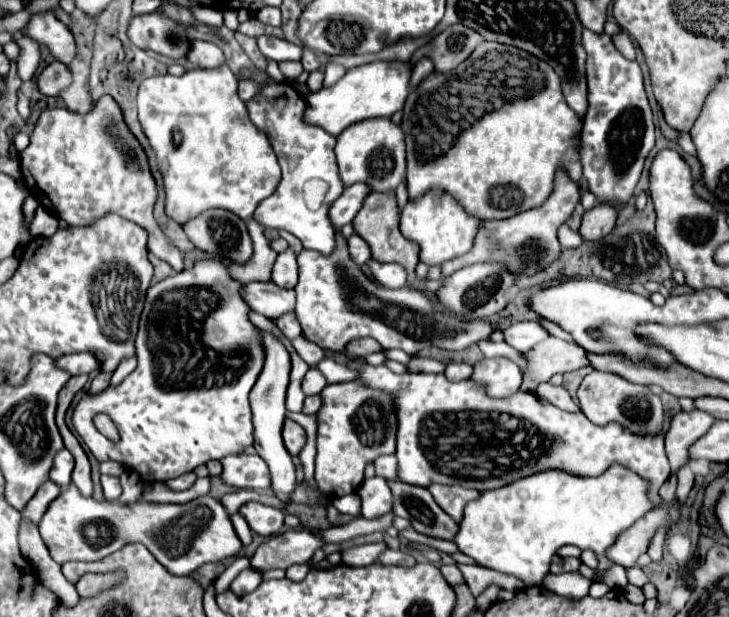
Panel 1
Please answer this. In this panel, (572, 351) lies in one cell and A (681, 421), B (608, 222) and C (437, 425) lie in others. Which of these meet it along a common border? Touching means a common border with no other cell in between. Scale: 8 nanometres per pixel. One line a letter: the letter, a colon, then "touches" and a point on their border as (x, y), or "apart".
A: apart
B: apart
C: touches (527, 390)

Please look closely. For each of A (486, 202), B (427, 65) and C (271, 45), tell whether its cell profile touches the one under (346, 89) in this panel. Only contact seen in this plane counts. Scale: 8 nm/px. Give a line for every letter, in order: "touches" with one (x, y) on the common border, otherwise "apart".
A: touches (405, 99)
B: touches (410, 75)
C: apart

